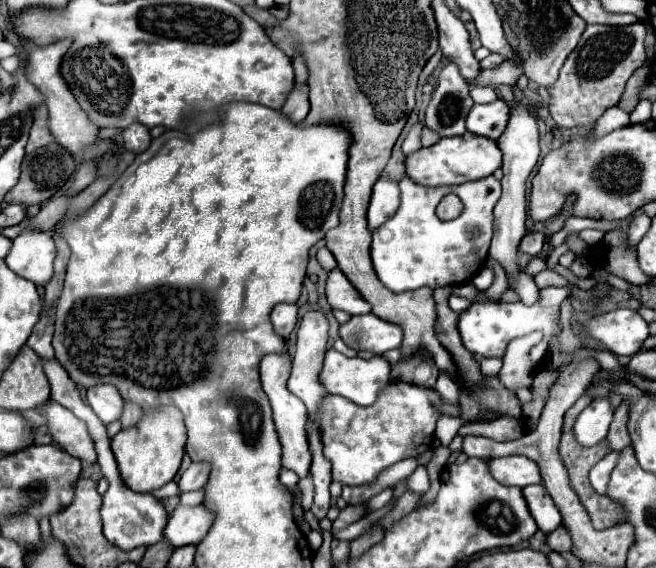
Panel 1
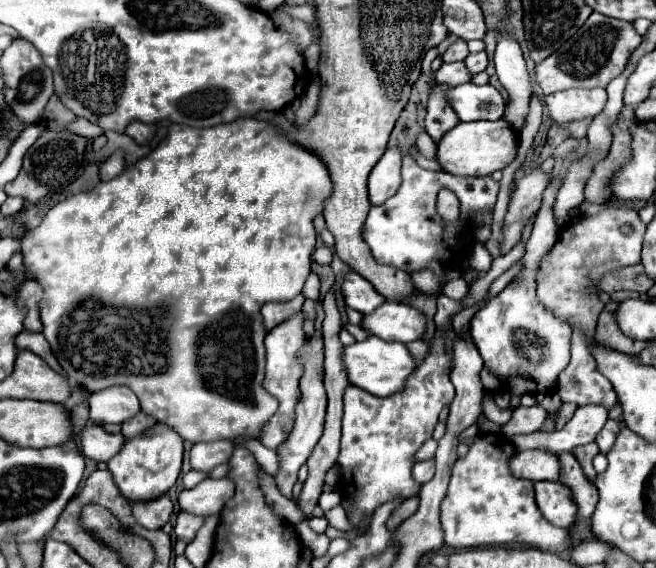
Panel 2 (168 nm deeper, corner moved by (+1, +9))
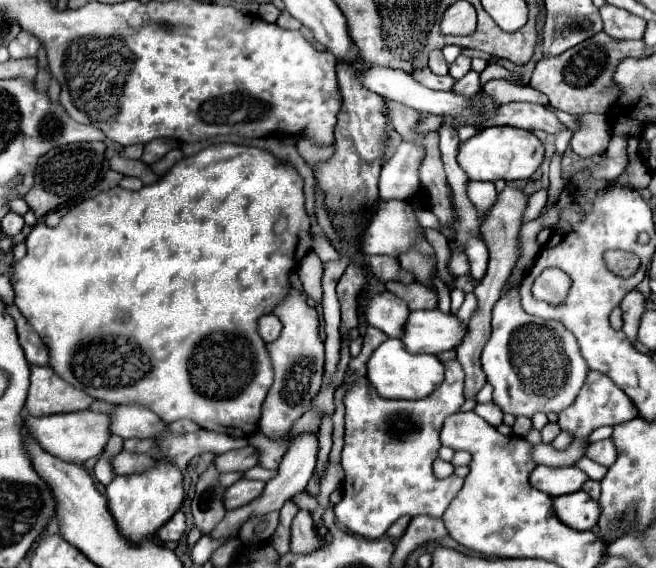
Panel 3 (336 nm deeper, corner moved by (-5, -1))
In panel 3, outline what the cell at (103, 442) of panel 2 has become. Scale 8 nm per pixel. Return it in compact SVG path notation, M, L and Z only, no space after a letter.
M125 450L113 458L115 472L121 476L145 472L153 464L155 464L155 460L149 454L135 454L135 452L125 452Z

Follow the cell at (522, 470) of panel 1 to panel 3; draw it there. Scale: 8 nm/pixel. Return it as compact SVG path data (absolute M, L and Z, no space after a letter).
M537 466L535 472L531 472L531 484L537 490L547 492L549 496L579 492L587 480L589 476L575 466L561 466L561 468Z

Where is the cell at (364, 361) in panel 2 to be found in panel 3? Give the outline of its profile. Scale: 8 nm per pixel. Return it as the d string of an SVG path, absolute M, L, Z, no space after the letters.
M397 338L385 340L367 362L367 378L383 398L425 398L435 392L443 382L443 362L433 354L411 354Z

